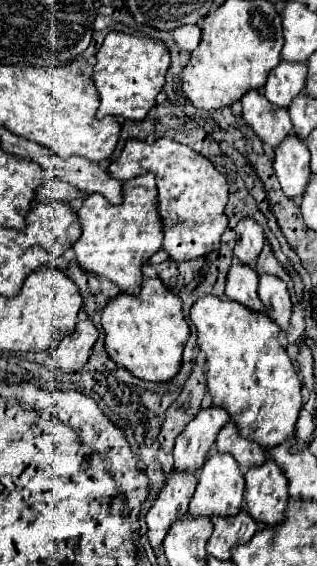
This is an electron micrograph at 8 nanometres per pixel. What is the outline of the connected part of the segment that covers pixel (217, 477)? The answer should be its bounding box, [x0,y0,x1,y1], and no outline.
[189,449,245,517]

